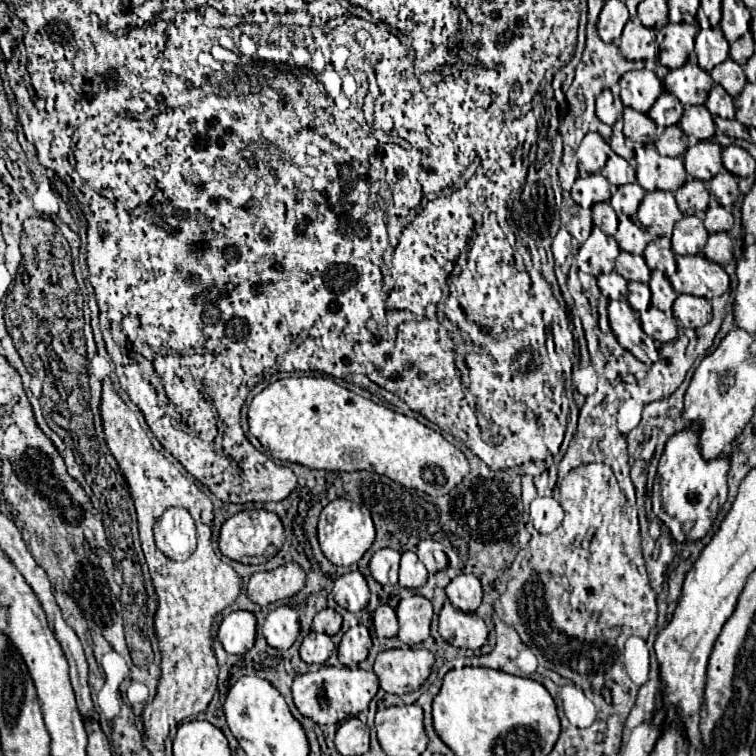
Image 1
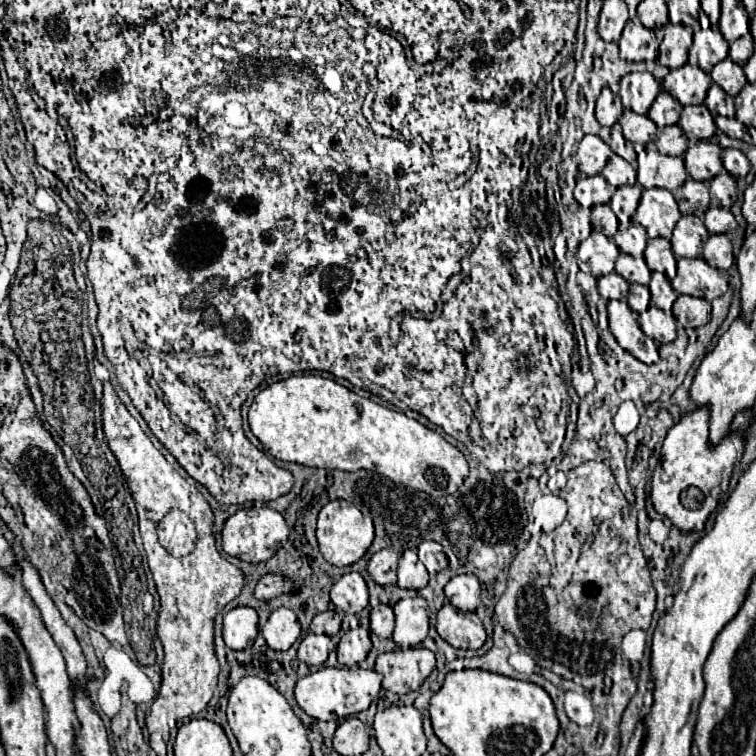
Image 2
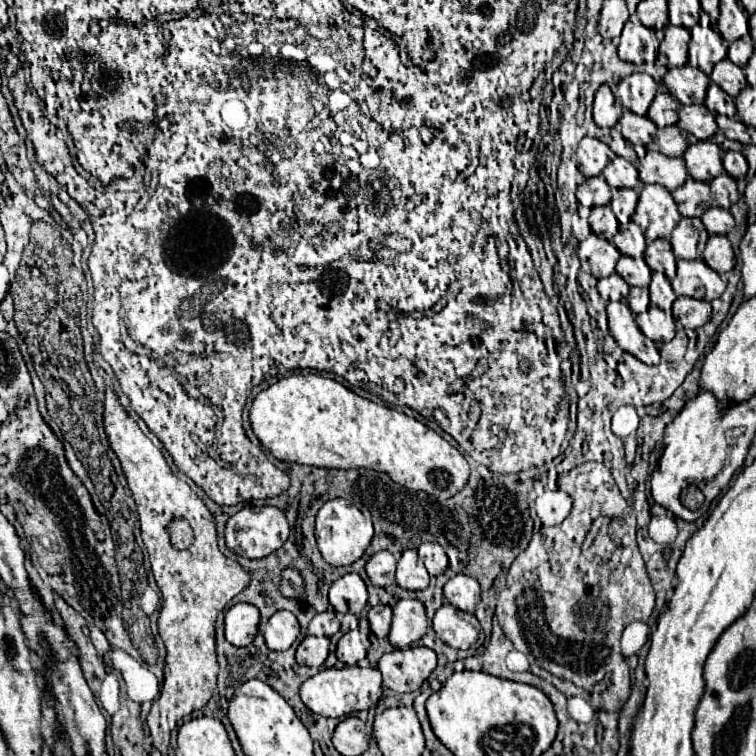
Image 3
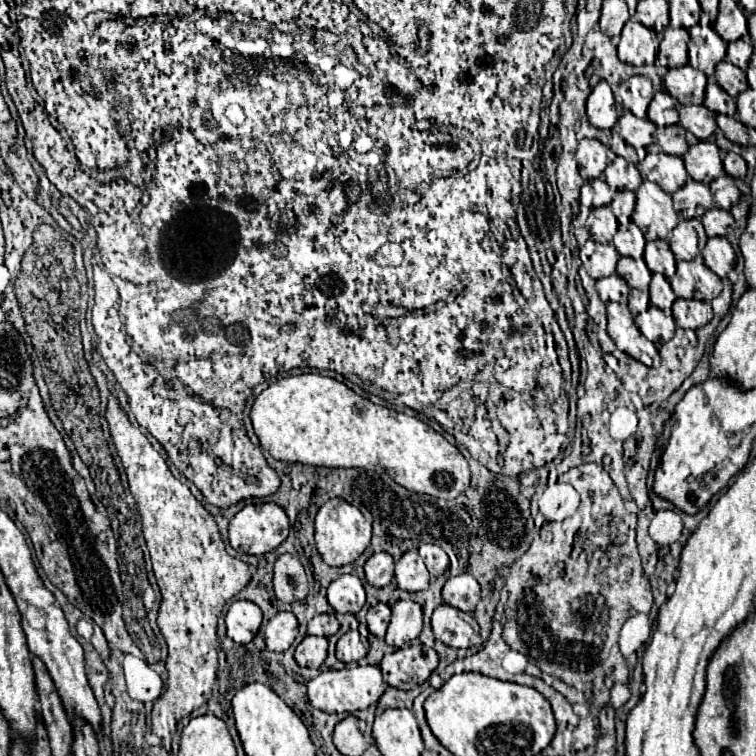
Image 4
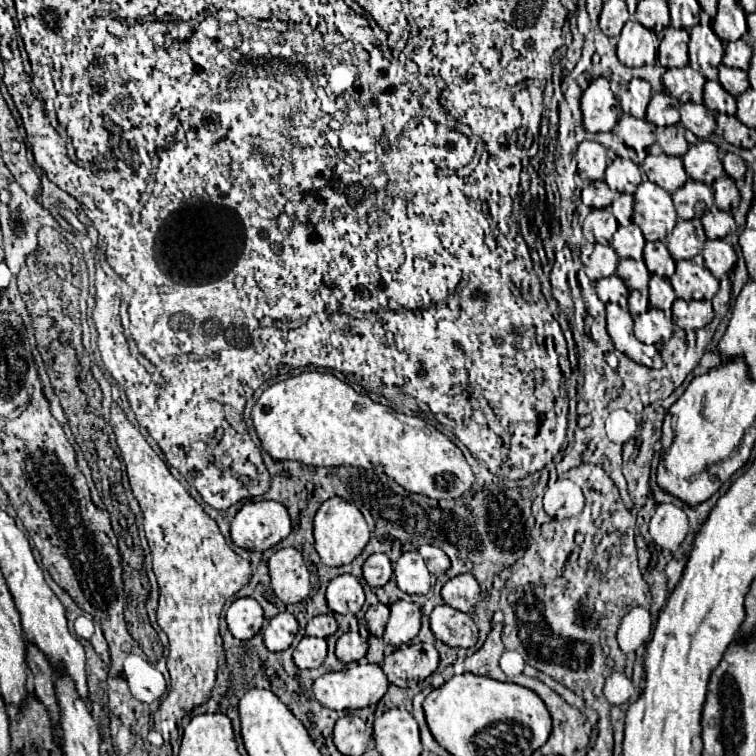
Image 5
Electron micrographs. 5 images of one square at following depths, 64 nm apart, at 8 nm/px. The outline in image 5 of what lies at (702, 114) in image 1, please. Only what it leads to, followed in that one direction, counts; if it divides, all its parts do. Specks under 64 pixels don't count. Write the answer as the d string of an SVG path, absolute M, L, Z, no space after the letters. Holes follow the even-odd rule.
M686 102L680 106L682 126L698 138L708 138L716 130L716 112L708 110L704 104Z

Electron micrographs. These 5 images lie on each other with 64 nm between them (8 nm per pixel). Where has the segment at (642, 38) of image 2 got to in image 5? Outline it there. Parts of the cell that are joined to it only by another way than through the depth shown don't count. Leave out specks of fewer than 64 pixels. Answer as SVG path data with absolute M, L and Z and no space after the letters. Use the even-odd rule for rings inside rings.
M628 20L622 28L622 34L620 34L620 40L616 46L618 60L630 68L654 64L656 46L658 46L658 38L652 30L644 28L640 22Z

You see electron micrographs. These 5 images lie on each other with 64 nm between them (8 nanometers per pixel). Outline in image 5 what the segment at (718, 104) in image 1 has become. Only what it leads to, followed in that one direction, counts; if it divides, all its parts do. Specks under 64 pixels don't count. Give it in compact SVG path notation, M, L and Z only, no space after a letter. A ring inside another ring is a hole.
M708 80L704 86L704 104L714 112L734 114L736 112L736 98L730 96L718 80Z

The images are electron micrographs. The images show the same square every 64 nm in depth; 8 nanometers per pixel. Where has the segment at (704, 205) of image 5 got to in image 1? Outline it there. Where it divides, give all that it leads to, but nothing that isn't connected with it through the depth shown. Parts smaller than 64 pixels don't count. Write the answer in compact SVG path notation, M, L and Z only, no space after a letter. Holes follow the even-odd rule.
M688 178L680 190L676 190L676 202L682 214L702 214L708 208L710 194L706 190L704 182L696 182L694 178Z

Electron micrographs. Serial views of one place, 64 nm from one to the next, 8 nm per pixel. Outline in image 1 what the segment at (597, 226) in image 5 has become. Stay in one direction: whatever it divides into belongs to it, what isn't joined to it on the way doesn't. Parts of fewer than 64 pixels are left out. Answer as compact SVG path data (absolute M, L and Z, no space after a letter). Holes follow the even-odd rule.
M600 202L592 208L592 222L594 226L598 226L600 230L604 230L604 234L614 237L614 234L618 232L618 226L620 224L630 224L630 222L636 222L636 219L632 219L625 215L625 220L619 218L616 212L612 210L612 206L608 202Z

